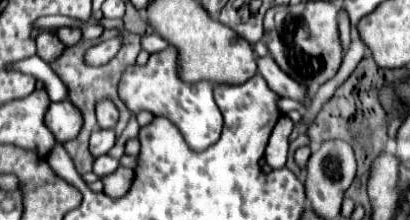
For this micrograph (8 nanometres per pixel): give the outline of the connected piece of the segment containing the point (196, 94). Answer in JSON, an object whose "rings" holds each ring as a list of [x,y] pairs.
{"rings":[[[169,46],[159,54],[151,54],[145,66],[131,66],[121,78],[119,96],[127,104],[127,108],[137,114],[141,110],[149,110],[155,116],[167,116],[183,134],[185,142],[193,150],[205,150],[207,146],[215,144],[221,136],[223,116],[219,106],[213,100],[213,82],[195,82],[187,84],[179,76],[179,58],[177,48]]]}

